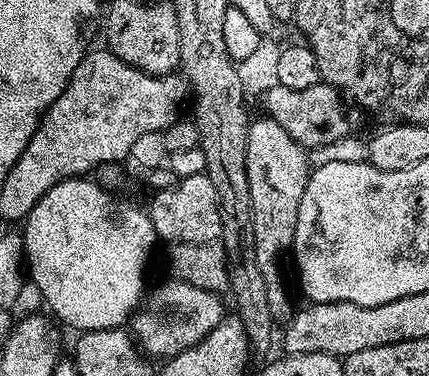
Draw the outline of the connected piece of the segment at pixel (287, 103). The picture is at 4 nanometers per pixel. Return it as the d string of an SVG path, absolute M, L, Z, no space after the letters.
M326 82L310 85L310 89L286 89L277 86L265 91L262 95L267 118L278 121L294 141L298 141L306 149L315 149L322 145L330 145L353 134L354 128L348 120L346 100L340 90Z

